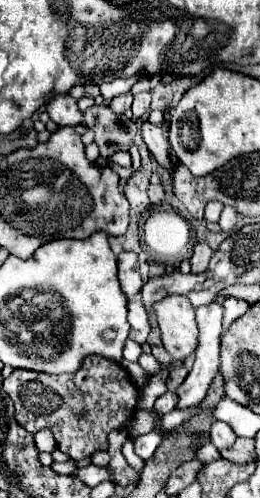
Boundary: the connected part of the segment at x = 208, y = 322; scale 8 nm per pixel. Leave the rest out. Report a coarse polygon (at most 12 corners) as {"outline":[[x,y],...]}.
{"outline":[[222,305],[196,309],[196,361],[176,409],[198,405],[220,367]]}

